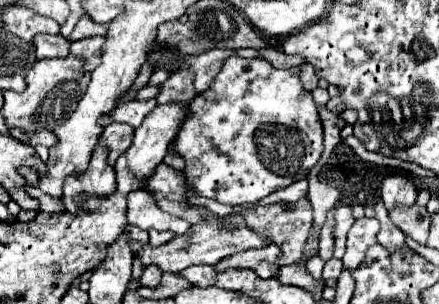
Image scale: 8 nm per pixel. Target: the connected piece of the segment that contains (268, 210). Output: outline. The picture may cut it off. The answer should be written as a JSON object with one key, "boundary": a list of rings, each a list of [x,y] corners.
{"boundary":[[[300,198],[298,202],[290,204],[290,208],[286,208],[284,202],[276,202],[276,204],[268,204],[268,206],[236,210],[234,214],[240,214],[250,230],[254,230],[256,234],[268,238],[272,244],[276,244],[280,248],[280,254],[276,258],[278,266],[290,266],[290,264],[296,264],[304,258],[304,246],[308,244],[308,236],[310,236],[312,226],[314,226],[312,212],[314,210],[312,210],[310,200]]]}

